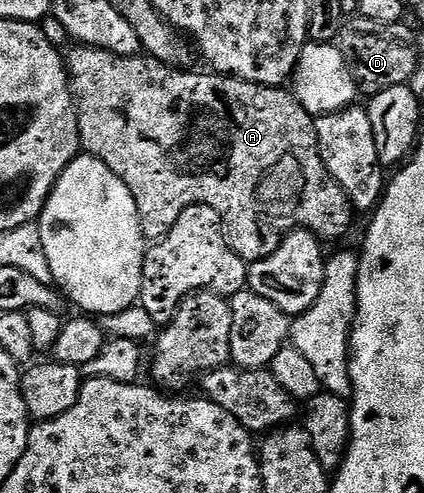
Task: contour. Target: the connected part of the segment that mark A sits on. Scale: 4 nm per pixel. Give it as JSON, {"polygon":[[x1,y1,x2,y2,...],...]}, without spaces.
{"polygon":[[84,44,76,47,67,54,67,69,71,75,71,85,79,99,78,118,81,128,82,147,90,155,96,156,105,162,123,180,123,184,129,186,133,199,137,205,137,211,141,217,141,227,146,239,160,240,167,231,173,227,175,220,179,220,181,213,191,205,209,206,221,217,223,229,228,237,229,246,237,253,246,264,261,261,271,256,281,247,281,239,291,230,310,230,318,239,341,238,349,230,353,222,355,211,349,202,347,192,327,172,327,168,321,159,321,149,317,143,317,124,314,115,303,108,303,104,297,99,292,89,279,86,260,86,254,82,248,82,242,78,235,78,232,74,185,74,184,69,167,66,164,62,158,62,156,58,138,56,124,58,118,54,112,54,101,50,97,46]]}

